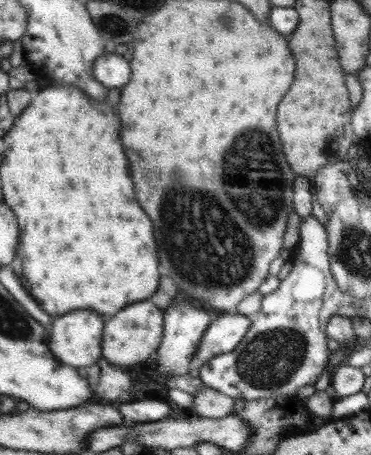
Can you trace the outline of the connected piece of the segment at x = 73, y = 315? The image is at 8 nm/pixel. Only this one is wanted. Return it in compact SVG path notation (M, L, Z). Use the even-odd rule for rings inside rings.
M91 309L70 310L65 315L53 318L52 326L49 328L49 349L53 355L65 365L84 370L95 365L102 358L101 344L103 331L107 318L97 314Z

